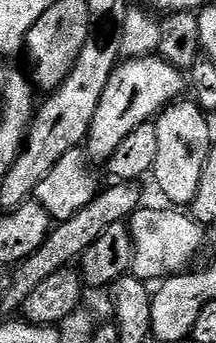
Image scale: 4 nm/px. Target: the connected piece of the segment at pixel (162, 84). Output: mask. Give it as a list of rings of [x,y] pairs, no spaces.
[[[159,55],[136,57],[120,64],[107,83],[107,91],[103,91],[103,99],[89,128],[87,152],[90,158],[108,162],[140,125],[150,124],[166,107],[182,100],[186,96],[185,89],[187,93],[186,74]]]

